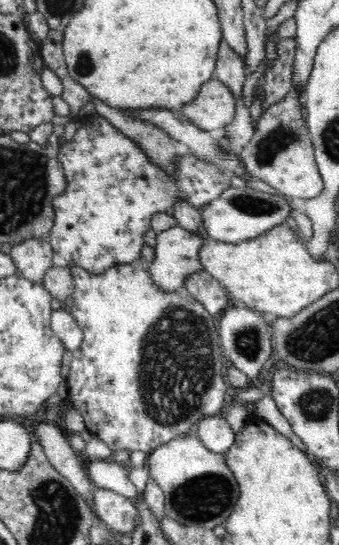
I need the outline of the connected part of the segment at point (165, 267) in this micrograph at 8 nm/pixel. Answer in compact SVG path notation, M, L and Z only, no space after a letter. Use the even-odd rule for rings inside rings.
M178 223L170 229L164 229L156 235L156 245L154 245L155 257L150 264L146 266L151 275L152 282L164 292L177 292L180 287L186 286L186 277L192 273L203 271L202 262L200 262L200 247L204 245L204 232L190 233Z

